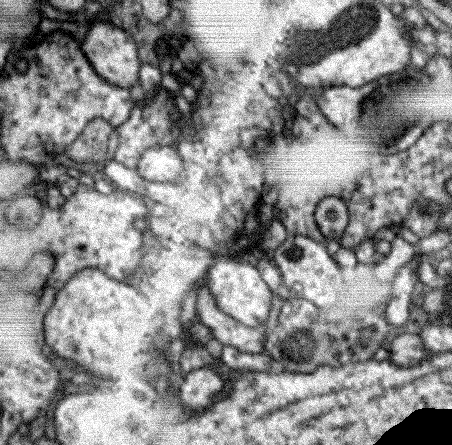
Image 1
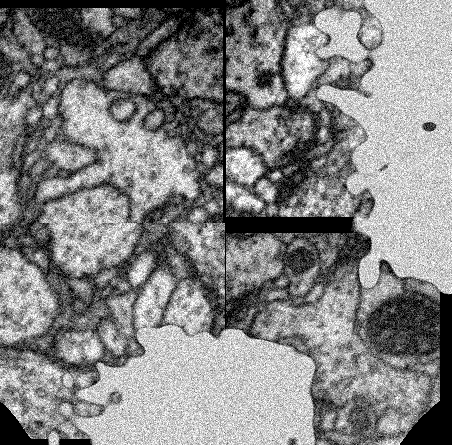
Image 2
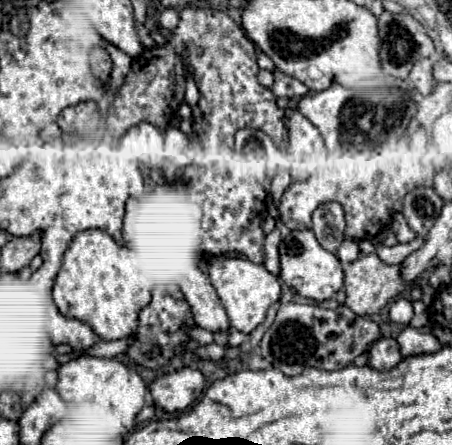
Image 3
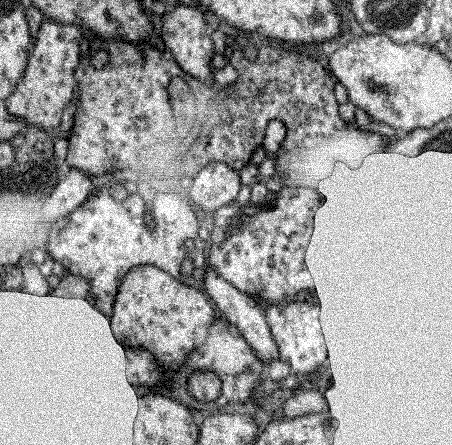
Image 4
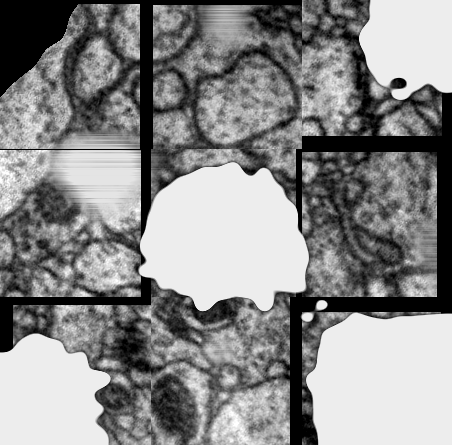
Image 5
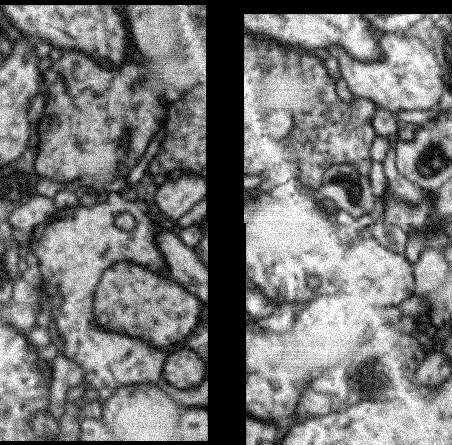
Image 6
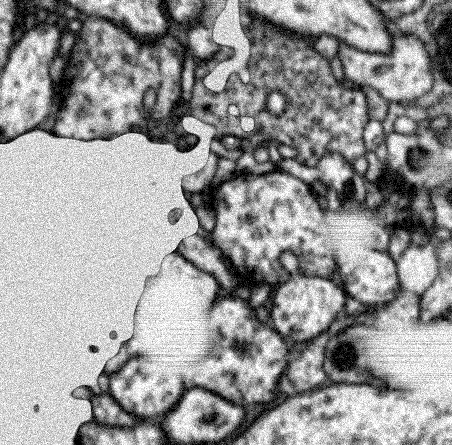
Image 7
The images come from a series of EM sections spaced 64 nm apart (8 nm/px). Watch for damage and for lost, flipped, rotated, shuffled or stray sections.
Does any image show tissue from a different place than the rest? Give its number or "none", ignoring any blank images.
none

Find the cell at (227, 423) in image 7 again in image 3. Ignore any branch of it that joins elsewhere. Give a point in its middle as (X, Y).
(175, 392)

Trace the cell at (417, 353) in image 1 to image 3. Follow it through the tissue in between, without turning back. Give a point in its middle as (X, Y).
(384, 355)

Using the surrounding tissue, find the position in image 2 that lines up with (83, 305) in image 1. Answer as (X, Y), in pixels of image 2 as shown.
(89, 214)

